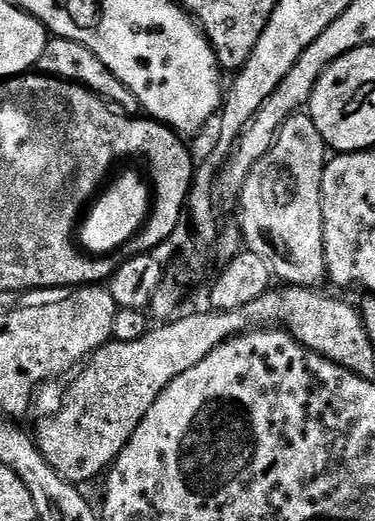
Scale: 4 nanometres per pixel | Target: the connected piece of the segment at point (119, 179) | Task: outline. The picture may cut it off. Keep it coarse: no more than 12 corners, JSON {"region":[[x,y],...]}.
{"region":[[134,170],[109,179],[76,231],[88,254],[141,230],[152,191]]}

